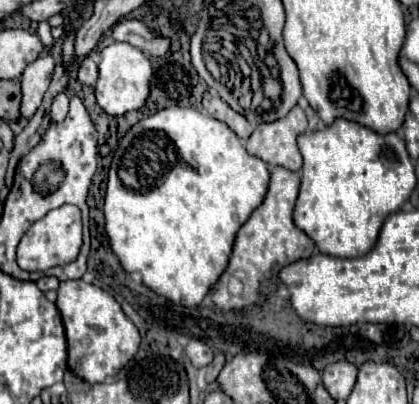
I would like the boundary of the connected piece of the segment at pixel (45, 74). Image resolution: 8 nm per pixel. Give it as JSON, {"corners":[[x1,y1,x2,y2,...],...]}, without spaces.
{"corners":[[51,50,41,52,41,56,29,64,21,76,21,90,23,90,23,102,21,102,21,116,23,118,31,118,41,100,43,94,47,92,51,78,53,78,53,70,55,70,55,56,51,54]]}

